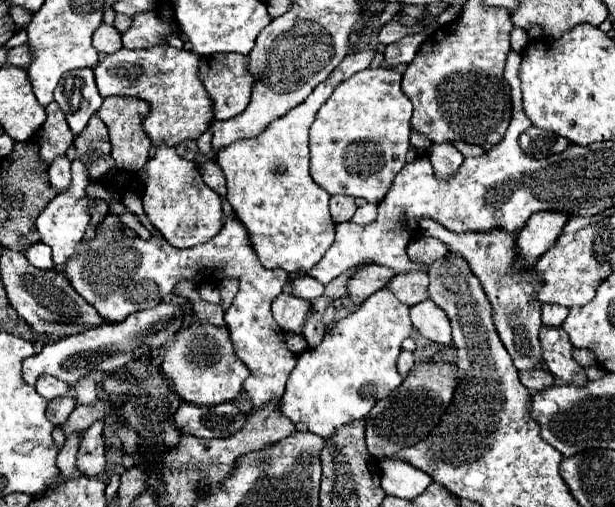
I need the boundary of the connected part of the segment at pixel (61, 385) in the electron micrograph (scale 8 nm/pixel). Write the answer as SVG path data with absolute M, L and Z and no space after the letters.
M50 375L38 377L34 389L36 389L42 397L46 397L48 401L54 399L54 397L64 397L64 395L70 395L70 393L72 393L70 385L66 385L64 381L60 381L60 379L56 379L56 377L50 377Z

